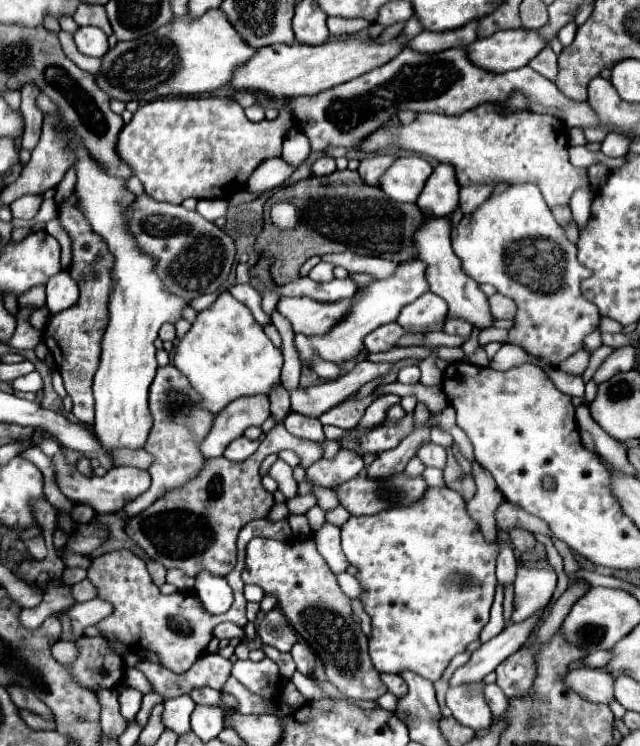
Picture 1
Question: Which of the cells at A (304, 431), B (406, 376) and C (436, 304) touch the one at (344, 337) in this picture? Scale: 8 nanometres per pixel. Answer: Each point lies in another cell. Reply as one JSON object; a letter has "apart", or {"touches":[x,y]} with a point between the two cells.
{"A":"apart","B":"apart","C":{"touches":[408,303]}}

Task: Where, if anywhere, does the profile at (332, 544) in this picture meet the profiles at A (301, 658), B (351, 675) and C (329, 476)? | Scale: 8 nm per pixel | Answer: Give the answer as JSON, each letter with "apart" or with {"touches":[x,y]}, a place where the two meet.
{"A":"apart","B":{"touches":[322,556]},"C":"apart"}

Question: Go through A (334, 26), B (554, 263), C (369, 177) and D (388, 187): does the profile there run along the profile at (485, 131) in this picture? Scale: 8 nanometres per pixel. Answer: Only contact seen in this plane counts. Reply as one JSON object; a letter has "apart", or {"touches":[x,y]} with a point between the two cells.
{"A":"apart","B":{"touches":[536,186]},"C":{"touches":[375,152]},"D":{"touches":[418,154]}}

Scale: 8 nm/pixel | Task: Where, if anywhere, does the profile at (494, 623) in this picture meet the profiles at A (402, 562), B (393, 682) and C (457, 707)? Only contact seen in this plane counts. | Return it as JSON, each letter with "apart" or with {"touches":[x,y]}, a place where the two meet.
{"A":{"touches":[489,612]},"B":"apart","C":"apart"}

